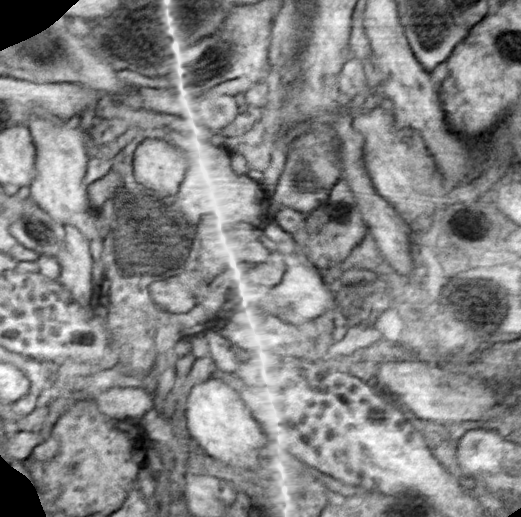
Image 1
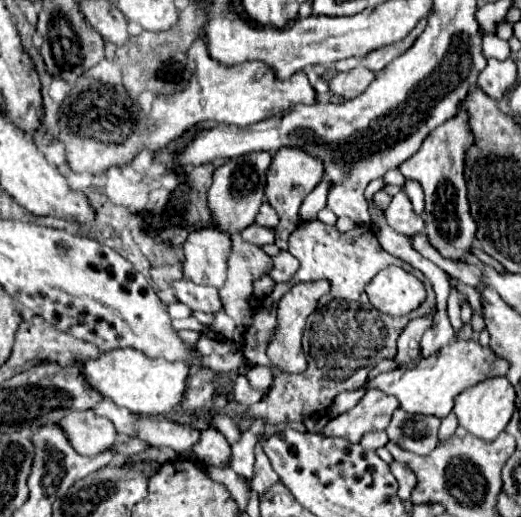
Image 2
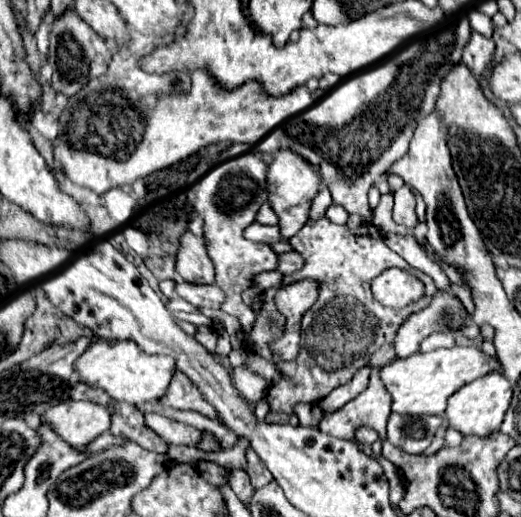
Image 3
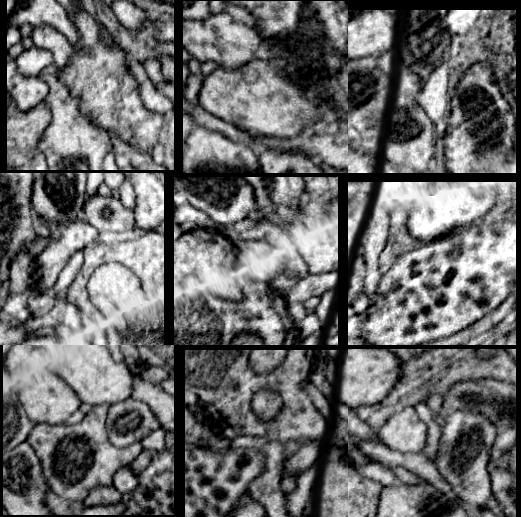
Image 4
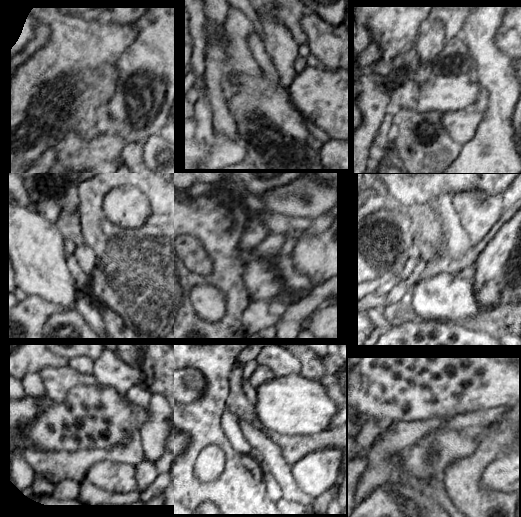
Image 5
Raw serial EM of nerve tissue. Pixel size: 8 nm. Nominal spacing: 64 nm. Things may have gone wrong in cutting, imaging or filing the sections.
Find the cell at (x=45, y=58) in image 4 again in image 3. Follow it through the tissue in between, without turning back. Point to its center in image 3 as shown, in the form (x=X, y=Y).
(x=482, y=25)

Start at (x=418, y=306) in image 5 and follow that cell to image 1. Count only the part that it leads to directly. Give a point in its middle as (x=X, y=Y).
(x=433, y=396)

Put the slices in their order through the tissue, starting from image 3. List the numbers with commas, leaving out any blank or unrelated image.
3, 2, 1, 4, 5

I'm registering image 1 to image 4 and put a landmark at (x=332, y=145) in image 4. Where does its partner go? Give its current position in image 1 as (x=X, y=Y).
(x=394, y=225)

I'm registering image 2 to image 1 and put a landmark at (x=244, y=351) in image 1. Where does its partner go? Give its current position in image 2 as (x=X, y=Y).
(x=204, y=327)

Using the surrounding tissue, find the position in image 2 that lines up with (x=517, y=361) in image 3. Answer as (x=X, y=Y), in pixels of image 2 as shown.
(x=514, y=363)

